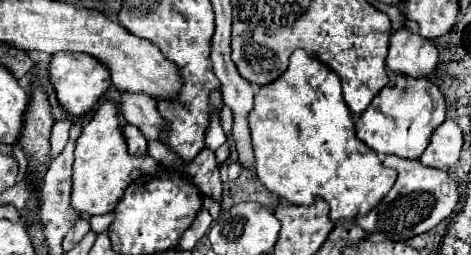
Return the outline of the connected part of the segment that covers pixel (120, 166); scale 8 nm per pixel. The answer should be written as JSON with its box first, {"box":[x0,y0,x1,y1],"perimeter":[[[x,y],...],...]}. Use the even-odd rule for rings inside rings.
{"box":[71,99,161,215],"perimeter":[[[107,99],[99,105],[93,119],[83,127],[77,147],[75,147],[75,163],[73,163],[73,193],[71,205],[89,215],[105,215],[115,209],[123,191],[131,185],[131,171],[143,171],[145,175],[161,175],[161,165],[147,155],[133,157],[127,151],[127,143],[123,137],[123,129],[119,123],[119,109],[113,99]]]}

